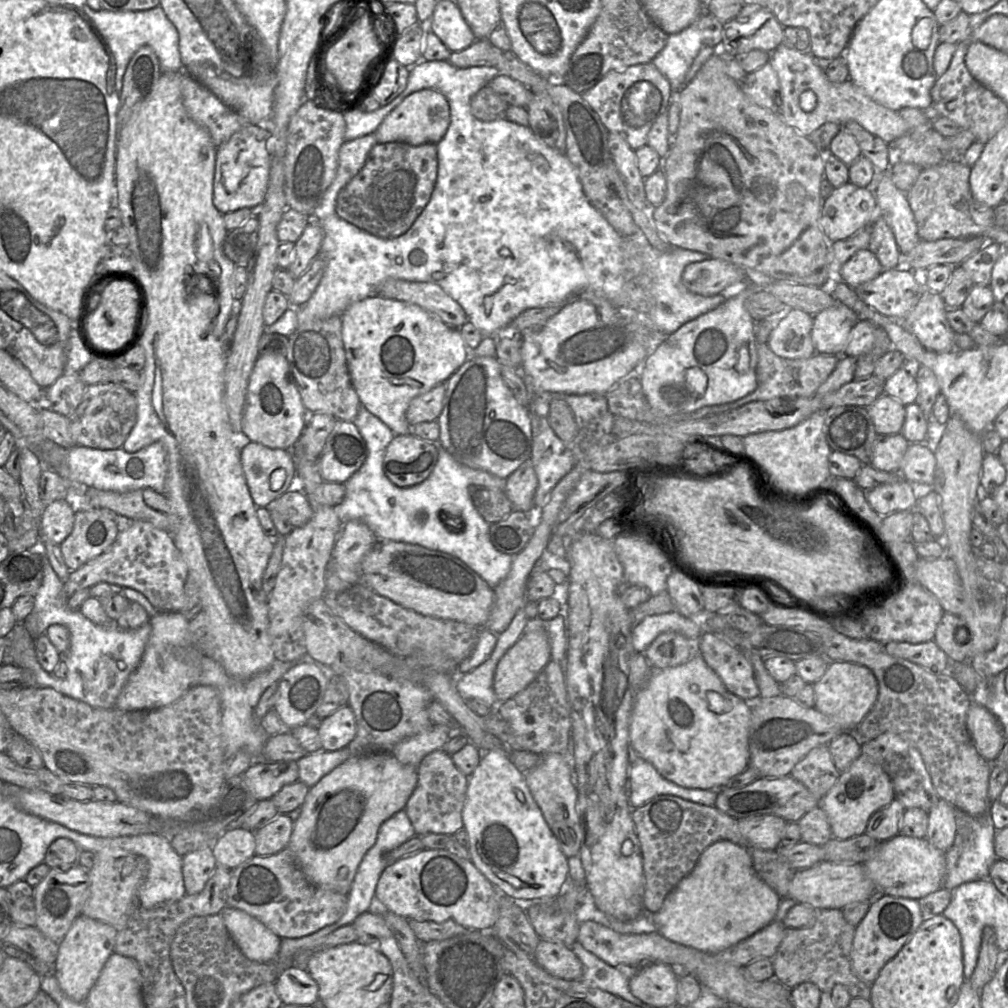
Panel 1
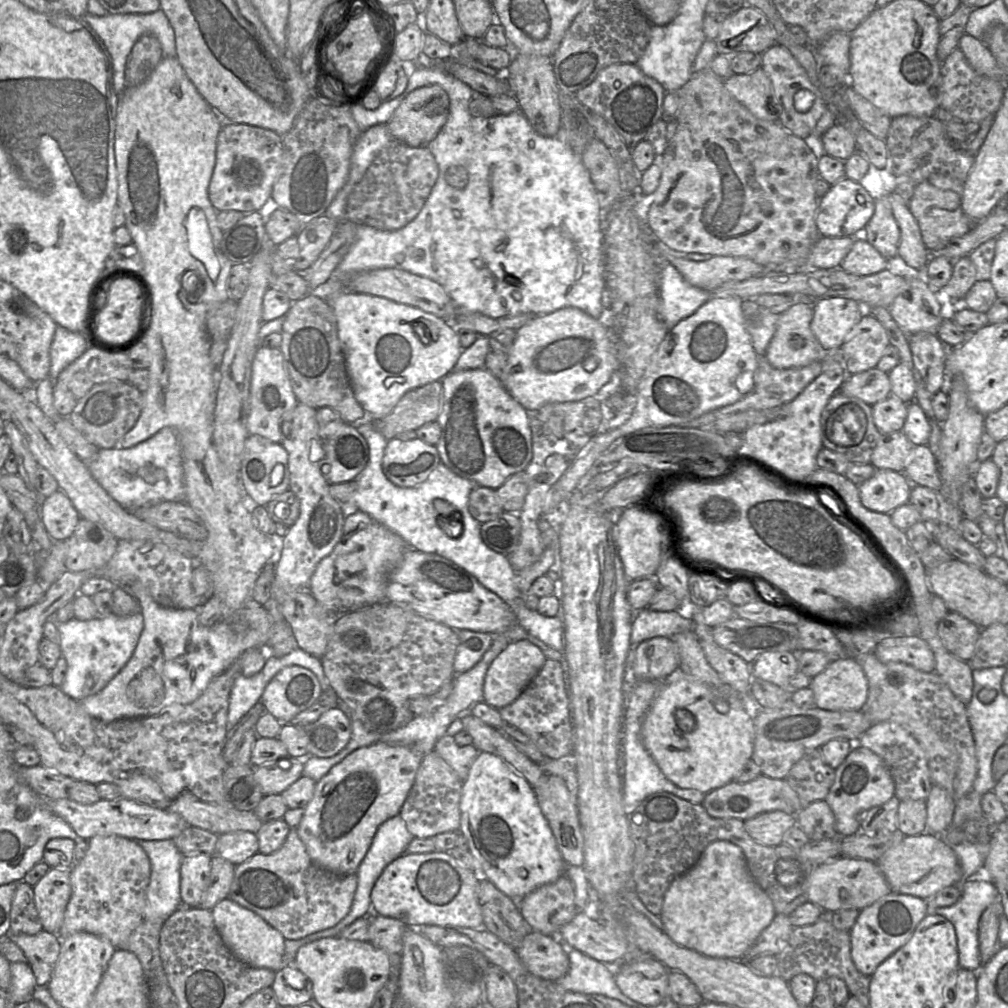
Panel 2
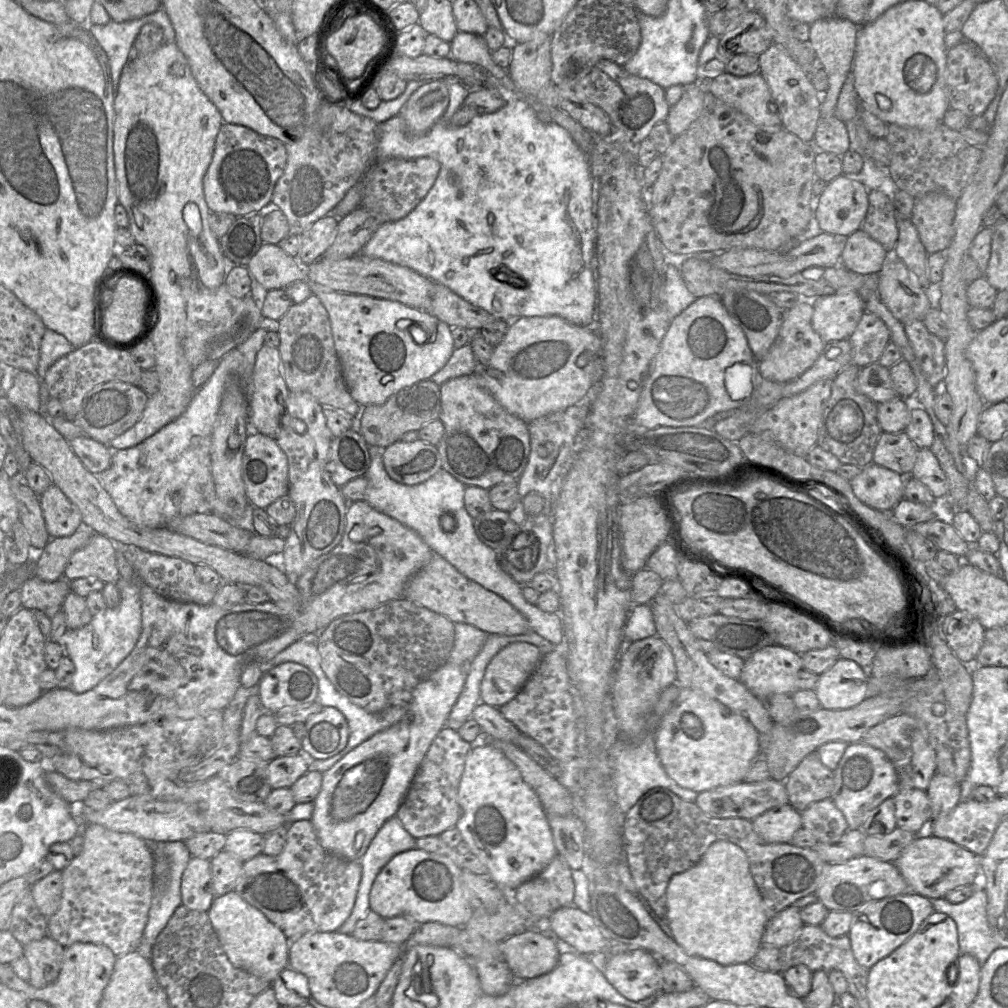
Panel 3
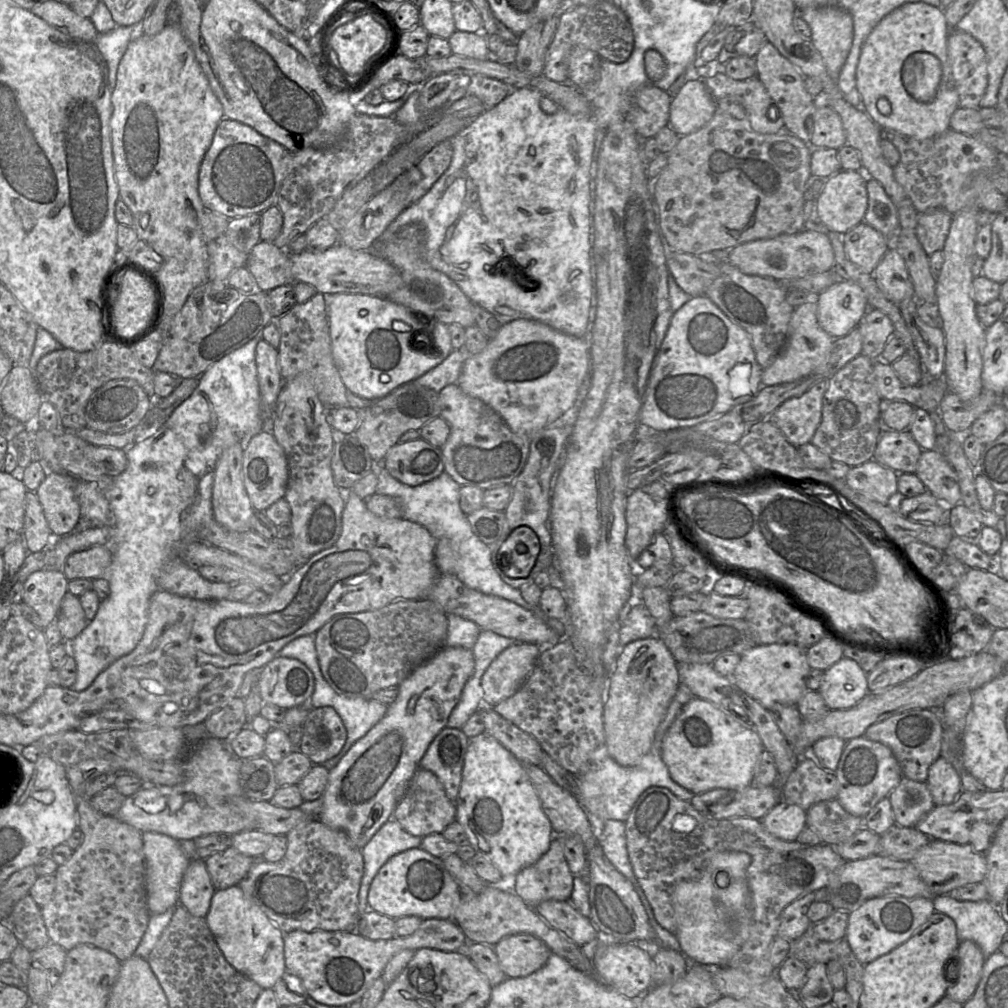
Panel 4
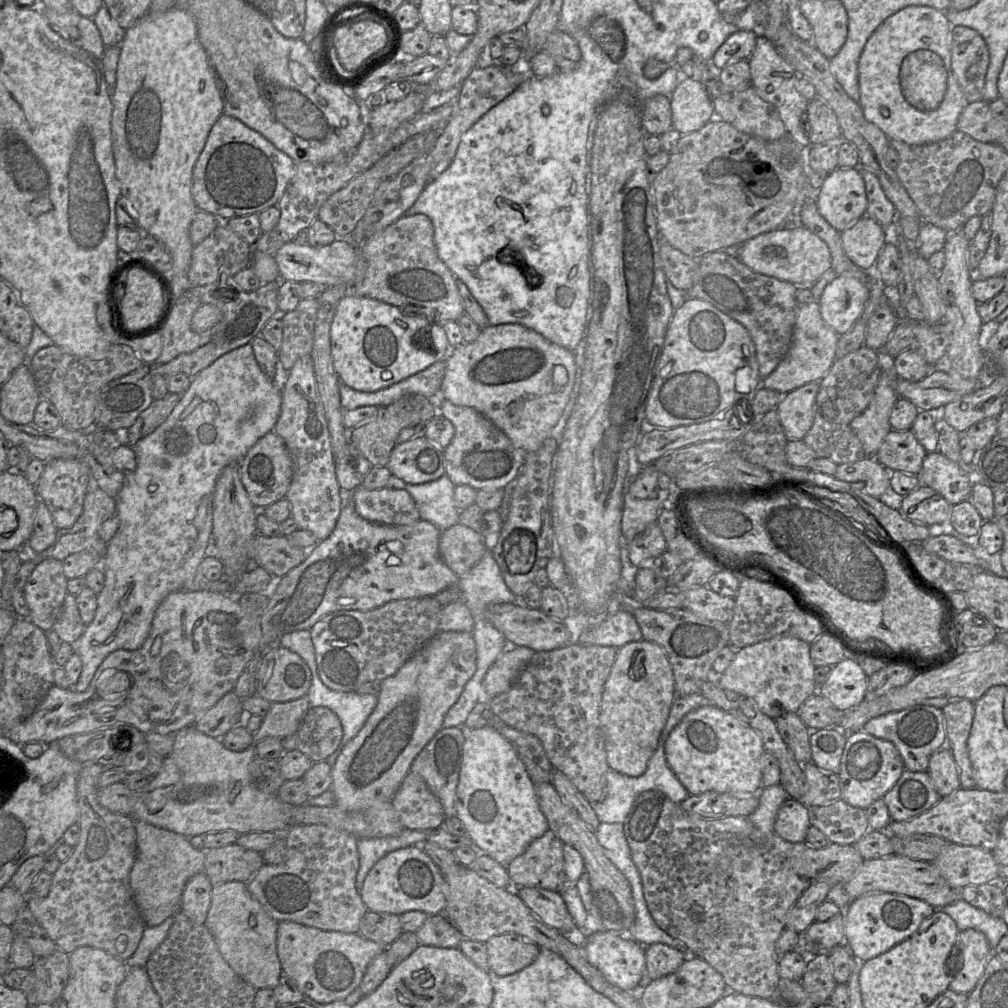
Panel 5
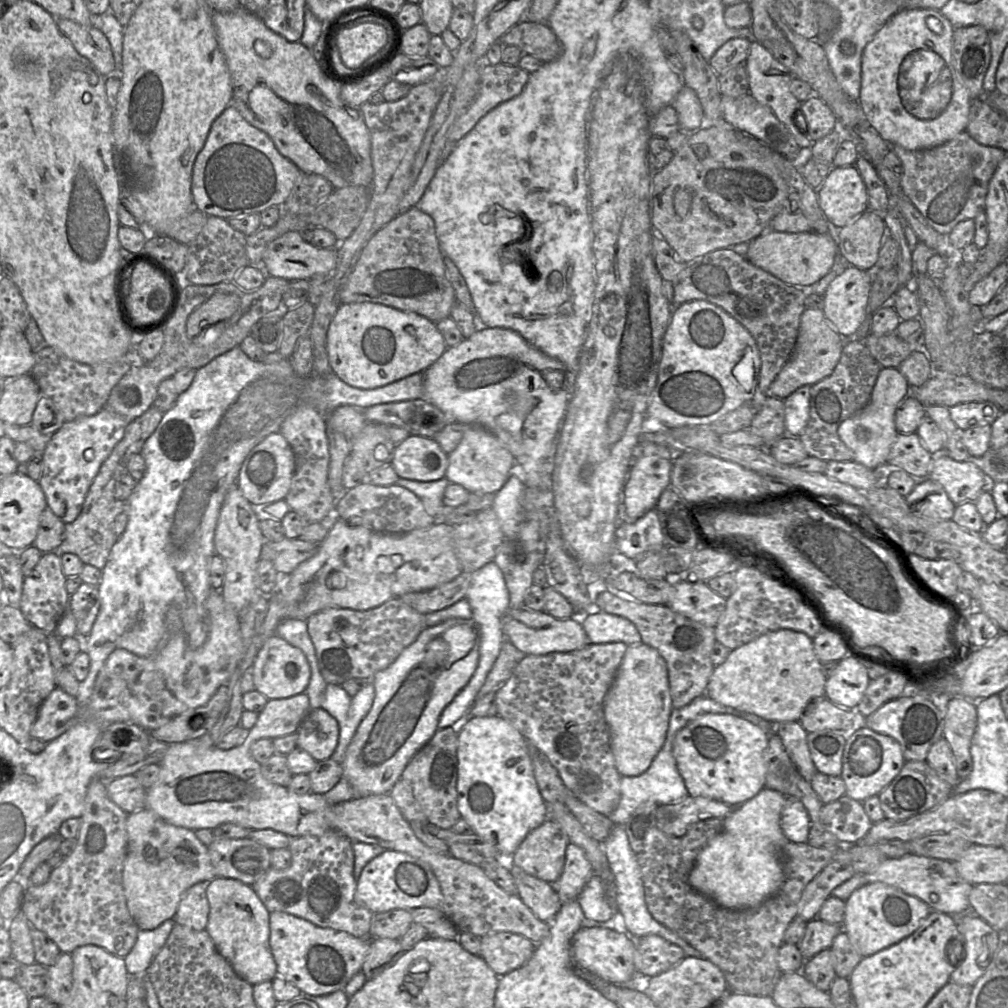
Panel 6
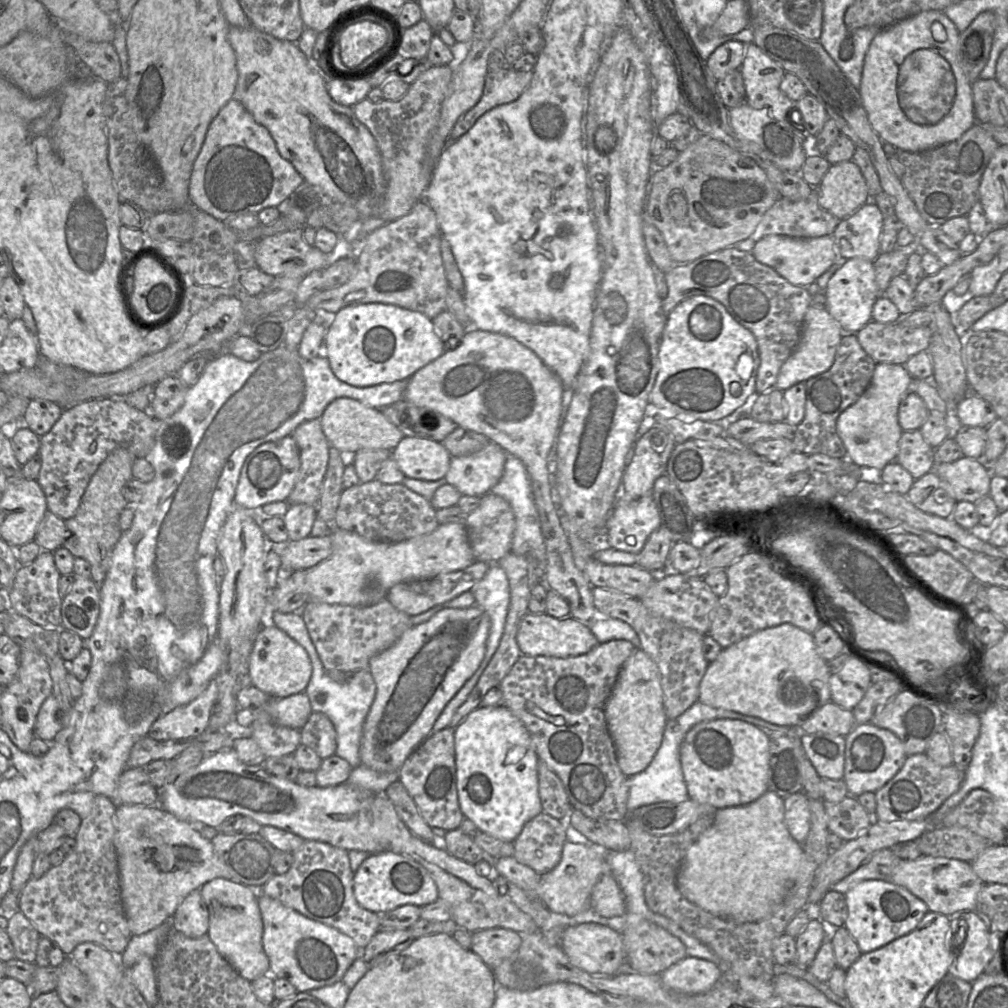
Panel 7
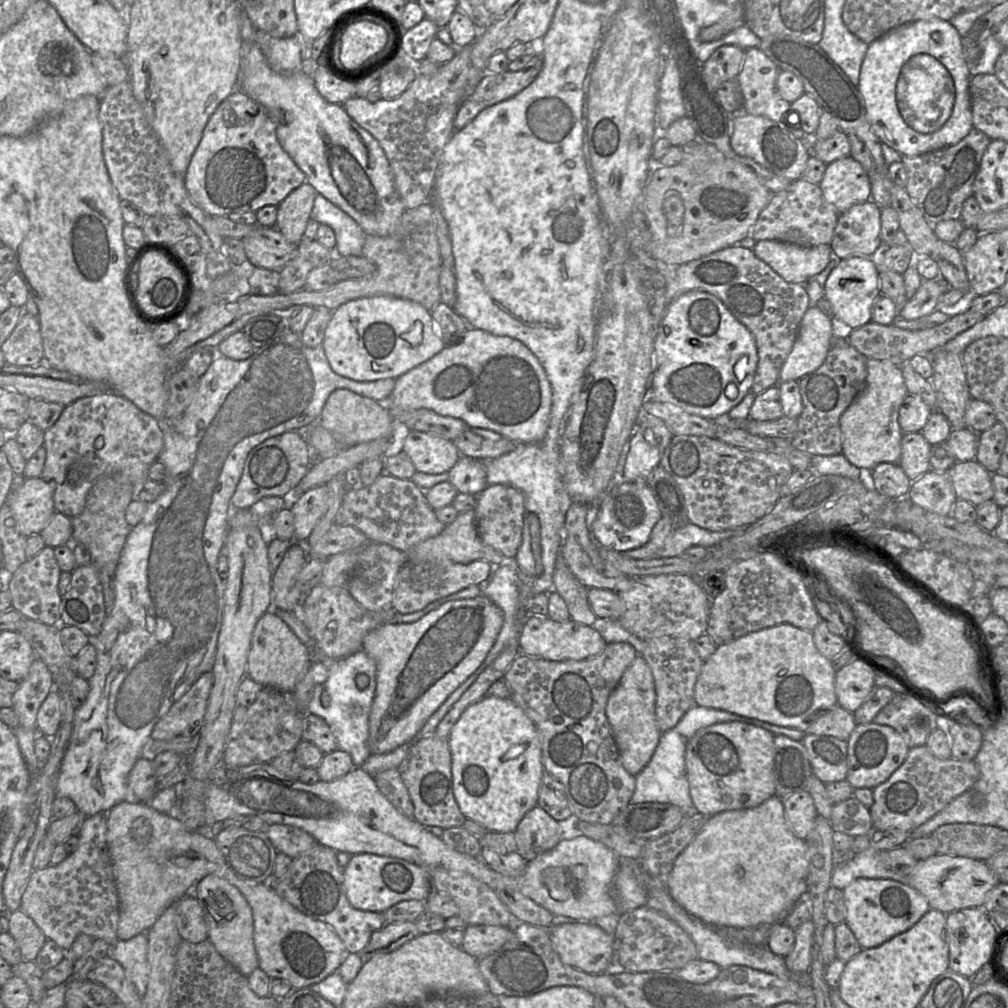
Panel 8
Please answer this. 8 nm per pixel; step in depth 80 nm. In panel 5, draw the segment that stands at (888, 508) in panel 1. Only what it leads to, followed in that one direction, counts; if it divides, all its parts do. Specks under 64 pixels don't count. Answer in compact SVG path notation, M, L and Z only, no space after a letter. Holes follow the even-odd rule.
M865 457L853 463L839 464L835 478L857 485L866 494L881 498L889 495L890 471L875 457Z

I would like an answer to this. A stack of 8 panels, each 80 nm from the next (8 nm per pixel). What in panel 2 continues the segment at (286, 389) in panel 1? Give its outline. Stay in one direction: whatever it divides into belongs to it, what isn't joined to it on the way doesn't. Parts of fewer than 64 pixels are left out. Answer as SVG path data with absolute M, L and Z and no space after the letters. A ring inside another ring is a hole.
M259 346L252 362L250 382L249 414L247 429L250 435L260 435L275 443L281 443L282 417L291 411L298 401L295 397L289 377L284 367L283 353L280 348Z

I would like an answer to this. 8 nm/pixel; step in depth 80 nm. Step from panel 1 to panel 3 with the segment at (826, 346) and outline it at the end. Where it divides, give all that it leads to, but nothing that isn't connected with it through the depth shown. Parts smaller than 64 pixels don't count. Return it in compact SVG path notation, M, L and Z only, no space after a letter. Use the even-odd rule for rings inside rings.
M856 292L820 296L813 301L812 327L825 342L848 339L864 314L862 298Z

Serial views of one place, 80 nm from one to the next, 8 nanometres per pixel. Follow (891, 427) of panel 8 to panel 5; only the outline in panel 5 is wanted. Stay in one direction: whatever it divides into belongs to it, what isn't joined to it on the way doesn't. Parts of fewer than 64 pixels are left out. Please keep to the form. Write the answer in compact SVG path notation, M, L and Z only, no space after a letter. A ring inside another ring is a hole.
M885 368L868 407L850 422L850 428L862 443L866 457L875 457L885 436L892 429L889 416L899 398L894 380L897 377L891 368Z

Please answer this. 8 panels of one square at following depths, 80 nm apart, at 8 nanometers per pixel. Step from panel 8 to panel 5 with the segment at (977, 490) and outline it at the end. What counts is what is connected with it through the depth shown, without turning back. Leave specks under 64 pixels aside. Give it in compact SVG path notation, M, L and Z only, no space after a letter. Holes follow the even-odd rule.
M939 451L926 454L919 478L951 505L969 499L975 480L972 467L955 463Z

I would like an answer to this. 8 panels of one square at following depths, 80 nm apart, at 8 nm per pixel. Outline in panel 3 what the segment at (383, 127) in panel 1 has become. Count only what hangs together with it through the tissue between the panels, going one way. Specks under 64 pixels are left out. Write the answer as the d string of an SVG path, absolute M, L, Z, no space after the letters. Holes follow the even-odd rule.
M444 79L426 82L400 108L407 130L412 135L428 131L443 115L449 104L449 90Z

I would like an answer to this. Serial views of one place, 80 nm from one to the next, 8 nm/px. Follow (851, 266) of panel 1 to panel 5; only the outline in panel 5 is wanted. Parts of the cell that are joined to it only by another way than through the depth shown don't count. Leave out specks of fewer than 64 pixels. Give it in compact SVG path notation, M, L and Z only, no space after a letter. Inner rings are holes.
M864 215L840 232L843 250L860 269L873 272L876 260L890 240L890 233L874 219Z

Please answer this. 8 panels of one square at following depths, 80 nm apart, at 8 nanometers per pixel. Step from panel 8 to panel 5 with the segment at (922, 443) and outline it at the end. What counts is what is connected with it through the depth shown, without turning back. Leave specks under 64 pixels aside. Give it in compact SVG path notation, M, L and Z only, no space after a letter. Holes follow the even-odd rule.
M891 429L885 436L875 458L888 471L919 475L926 454L926 450L911 429L904 431Z

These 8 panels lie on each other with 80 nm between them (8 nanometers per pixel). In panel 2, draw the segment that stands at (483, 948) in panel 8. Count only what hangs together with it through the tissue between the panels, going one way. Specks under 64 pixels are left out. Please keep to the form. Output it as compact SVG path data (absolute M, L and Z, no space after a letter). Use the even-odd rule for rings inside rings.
M532 930L516 952L527 970L547 980L557 980L569 970L568 950L557 935Z

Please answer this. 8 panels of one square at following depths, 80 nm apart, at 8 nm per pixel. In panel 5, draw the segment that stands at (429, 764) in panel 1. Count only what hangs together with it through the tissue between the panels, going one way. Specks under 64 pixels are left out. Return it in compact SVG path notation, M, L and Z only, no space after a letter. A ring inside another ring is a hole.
M416 773L406 775L392 802L401 823L410 830L429 832L446 819L442 804Z

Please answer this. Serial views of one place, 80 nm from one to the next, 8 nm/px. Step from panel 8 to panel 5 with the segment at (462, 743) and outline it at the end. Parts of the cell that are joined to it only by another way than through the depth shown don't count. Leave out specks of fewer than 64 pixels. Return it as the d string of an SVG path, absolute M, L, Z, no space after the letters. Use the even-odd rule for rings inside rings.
M491 725L477 729L467 729L464 726L464 731L465 742L456 790L455 816L460 818L466 826L478 855L485 853L507 866L514 858L522 854L533 840L549 829L549 823L540 809L535 785L513 745Z

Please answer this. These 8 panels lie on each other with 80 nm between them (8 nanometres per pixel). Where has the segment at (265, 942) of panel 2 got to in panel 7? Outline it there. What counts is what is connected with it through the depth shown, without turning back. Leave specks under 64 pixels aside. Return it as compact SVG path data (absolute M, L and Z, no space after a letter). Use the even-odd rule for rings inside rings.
M215 878L199 890L209 913L207 936L219 954L249 982L269 974L269 959L262 945L263 922L257 902L258 890L224 878Z

